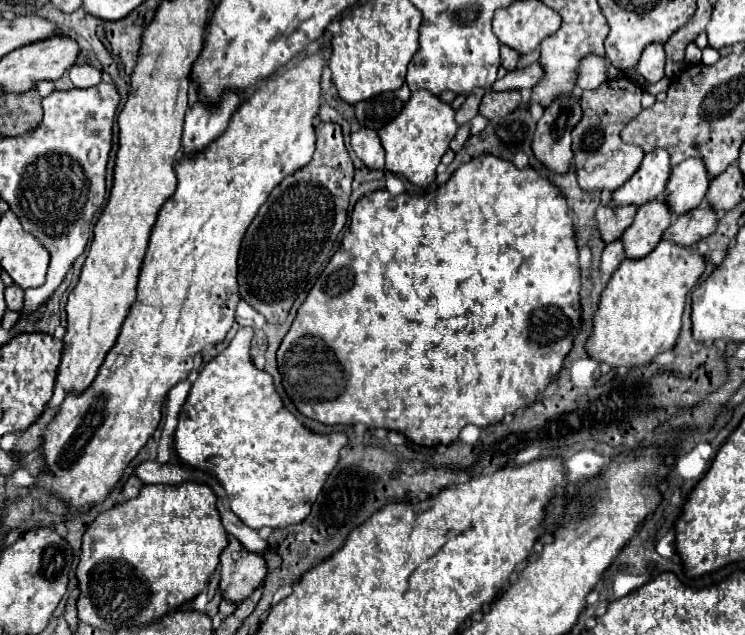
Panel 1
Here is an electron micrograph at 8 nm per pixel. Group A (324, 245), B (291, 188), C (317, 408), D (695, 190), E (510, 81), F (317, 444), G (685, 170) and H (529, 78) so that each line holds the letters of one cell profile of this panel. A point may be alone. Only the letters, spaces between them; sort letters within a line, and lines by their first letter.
A B
C
D G
E H
F

